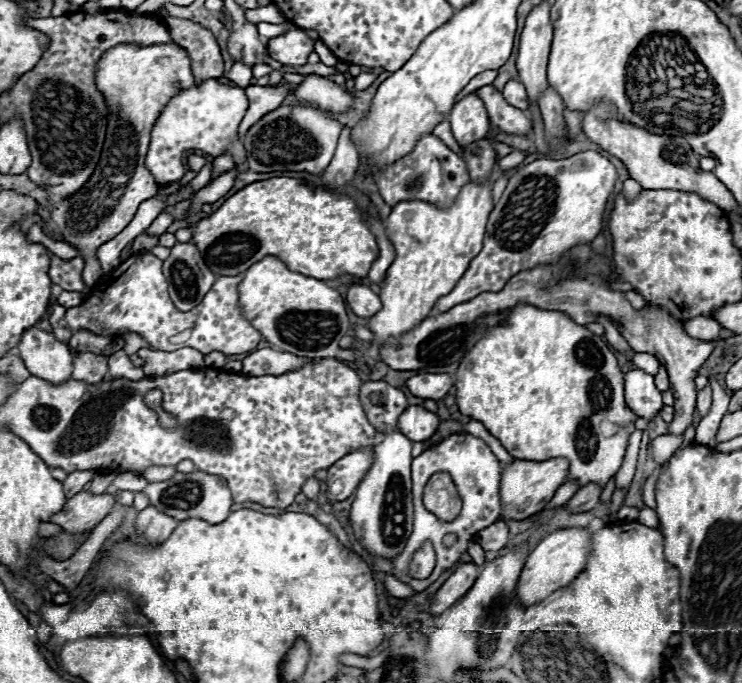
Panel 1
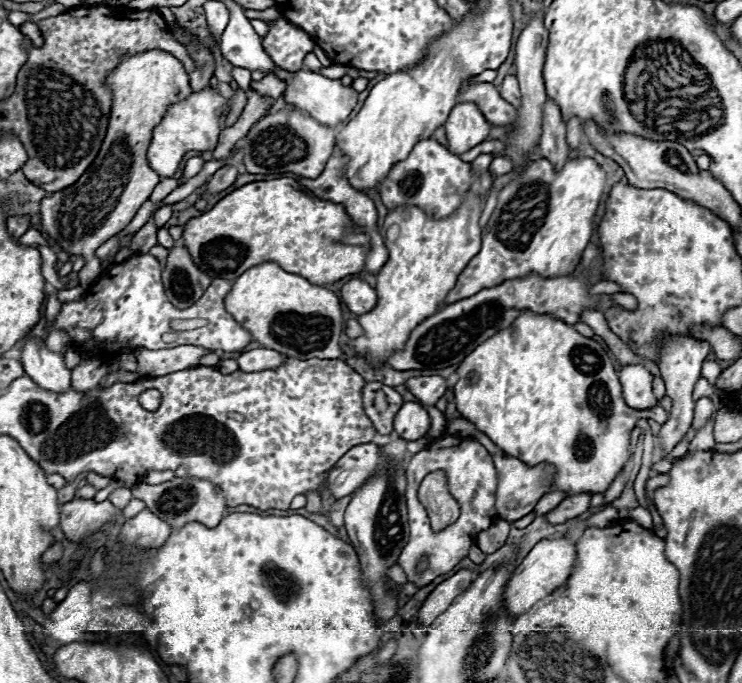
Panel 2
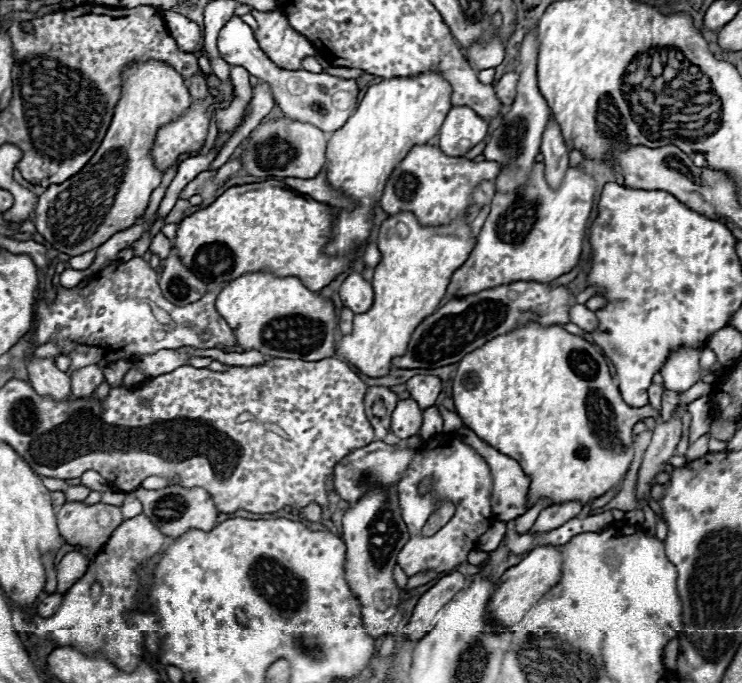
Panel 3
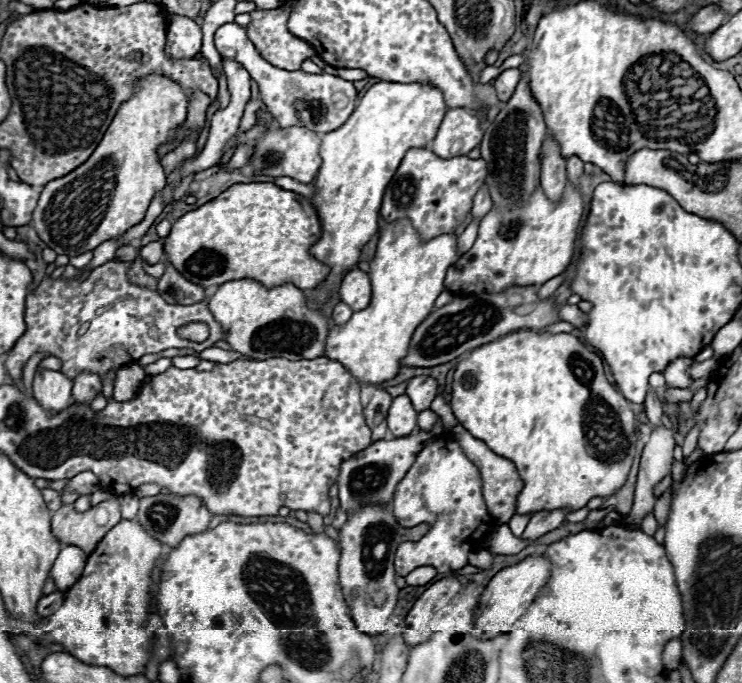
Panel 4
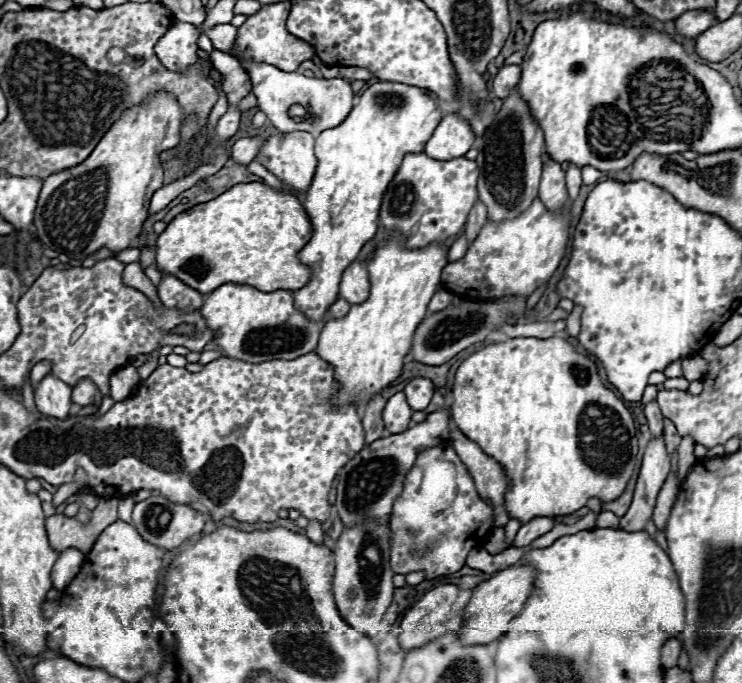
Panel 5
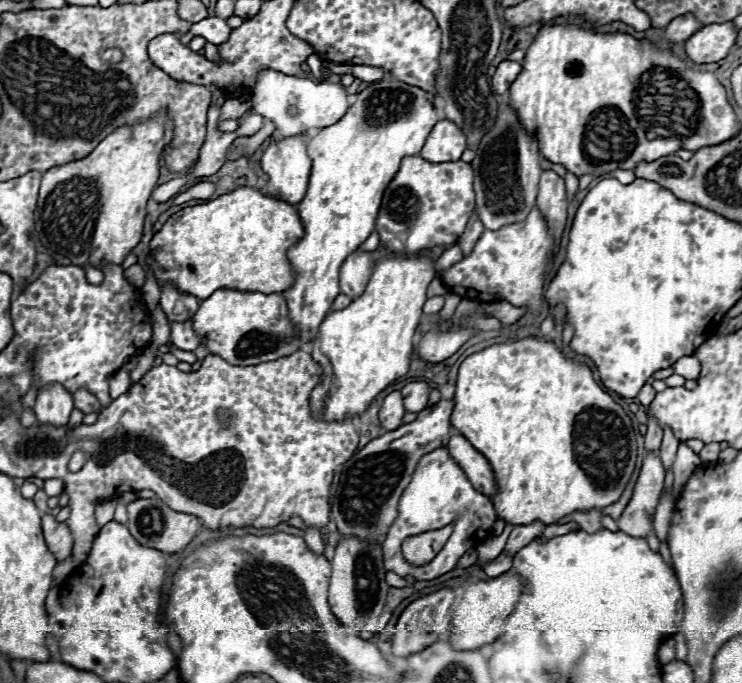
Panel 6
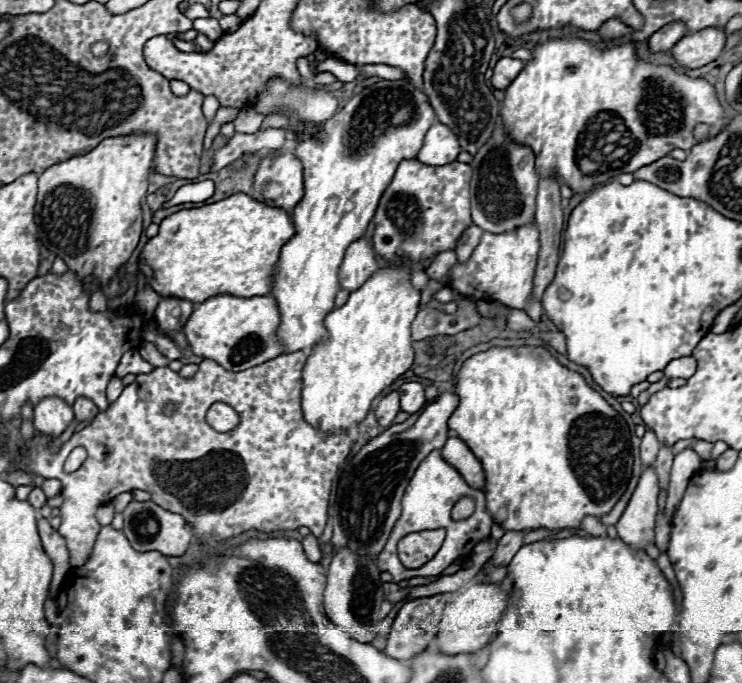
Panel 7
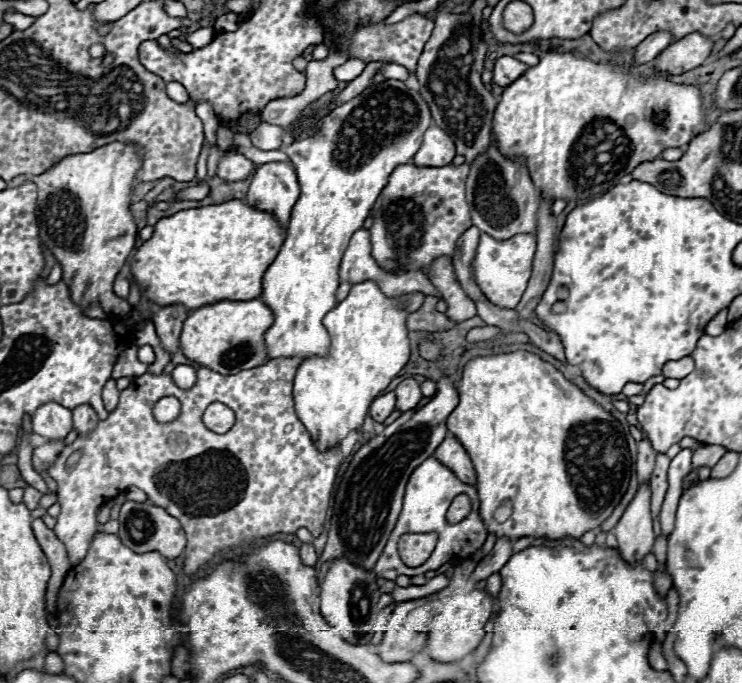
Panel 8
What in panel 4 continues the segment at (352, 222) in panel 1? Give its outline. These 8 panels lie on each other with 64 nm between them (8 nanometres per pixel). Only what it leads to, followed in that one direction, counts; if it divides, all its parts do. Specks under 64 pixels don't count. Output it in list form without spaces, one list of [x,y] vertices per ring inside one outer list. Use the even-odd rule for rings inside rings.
[[[272,182],[234,184],[218,198],[192,212],[186,212],[172,224],[170,234],[164,238],[164,260],[166,264],[172,264],[184,278],[190,278],[190,282],[202,288],[250,278],[262,282],[262,286],[282,286],[286,282],[294,282],[294,286],[300,290],[312,290],[328,274],[328,266],[314,260],[308,252],[318,238],[320,220],[308,198],[282,190]]]

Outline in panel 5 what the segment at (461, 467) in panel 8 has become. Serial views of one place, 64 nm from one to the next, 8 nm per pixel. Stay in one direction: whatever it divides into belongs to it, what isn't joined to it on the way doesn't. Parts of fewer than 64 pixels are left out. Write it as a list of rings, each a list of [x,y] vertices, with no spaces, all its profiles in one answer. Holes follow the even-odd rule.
[[[452,430],[450,442],[458,454],[458,458],[466,464],[478,494],[492,506],[496,508],[496,520],[494,526],[502,528],[508,522],[508,512],[504,508],[504,492],[508,490],[508,480],[502,470],[502,466],[490,458],[488,454],[482,452],[478,444],[468,440],[460,430]]]

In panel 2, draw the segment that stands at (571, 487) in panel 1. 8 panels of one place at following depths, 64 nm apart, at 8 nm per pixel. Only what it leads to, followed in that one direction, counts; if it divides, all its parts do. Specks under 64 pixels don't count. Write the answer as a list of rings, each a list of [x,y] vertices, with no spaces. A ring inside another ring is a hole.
[[[548,492],[548,494],[544,494],[544,496],[538,500],[538,504],[534,506],[532,514],[534,514],[534,516],[542,516],[542,514],[550,512],[556,504],[560,504],[564,498],[566,498],[564,492]]]

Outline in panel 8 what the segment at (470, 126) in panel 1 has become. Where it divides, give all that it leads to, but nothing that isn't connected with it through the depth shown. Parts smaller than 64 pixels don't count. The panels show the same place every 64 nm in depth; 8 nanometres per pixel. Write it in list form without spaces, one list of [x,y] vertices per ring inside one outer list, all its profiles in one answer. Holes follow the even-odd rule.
[[[430,126],[412,162],[416,166],[446,166],[452,162],[454,156],[456,156],[456,148],[450,136],[440,126]]]

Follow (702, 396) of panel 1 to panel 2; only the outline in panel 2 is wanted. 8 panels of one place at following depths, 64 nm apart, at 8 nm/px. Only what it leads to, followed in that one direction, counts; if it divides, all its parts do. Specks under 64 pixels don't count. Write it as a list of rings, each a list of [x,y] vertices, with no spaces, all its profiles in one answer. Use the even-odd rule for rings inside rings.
[[[700,398],[700,400],[696,400],[696,404],[694,404],[694,420],[692,420],[692,428],[694,430],[700,430],[704,424],[708,424],[710,420],[712,420],[712,416],[714,416],[714,404],[712,404],[712,400],[710,398]]]

